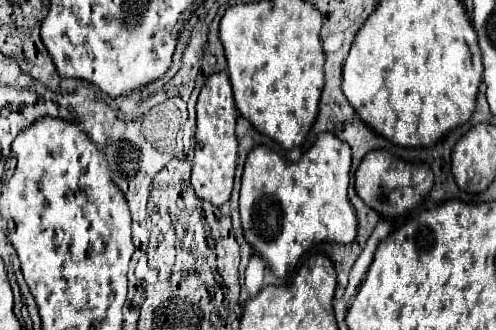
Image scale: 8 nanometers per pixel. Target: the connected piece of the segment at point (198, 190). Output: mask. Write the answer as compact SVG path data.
M217 72L209 76L205 86L201 88L197 100L197 132L195 132L195 158L191 184L195 194L203 200L209 200L215 206L223 206L233 190L235 166L237 166L237 136L235 136L237 110L231 94L231 82L227 72Z

